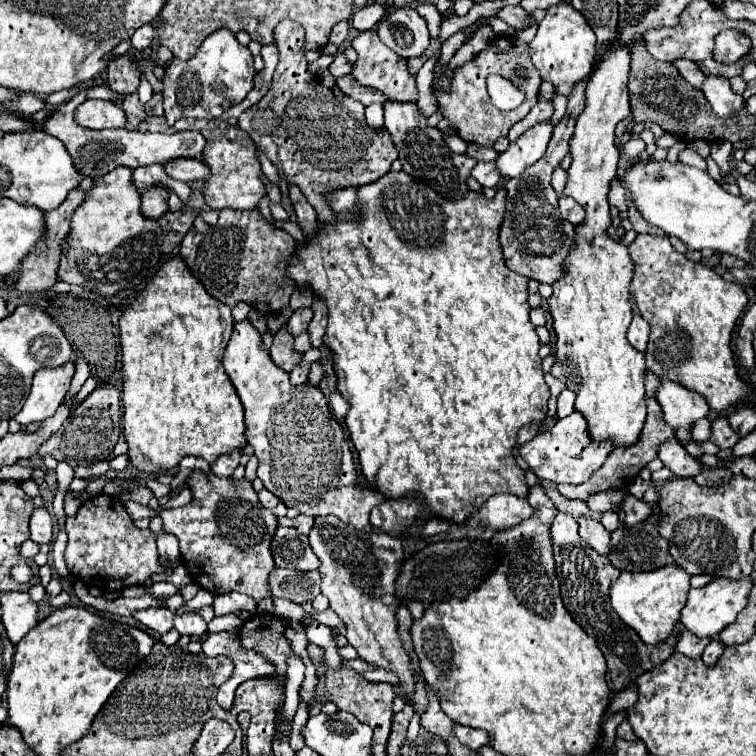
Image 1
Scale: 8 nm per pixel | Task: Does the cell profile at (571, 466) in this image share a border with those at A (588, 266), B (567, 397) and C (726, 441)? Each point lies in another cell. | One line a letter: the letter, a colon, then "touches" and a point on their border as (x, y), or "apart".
A: touches (589, 434)
B: touches (566, 415)
C: apart

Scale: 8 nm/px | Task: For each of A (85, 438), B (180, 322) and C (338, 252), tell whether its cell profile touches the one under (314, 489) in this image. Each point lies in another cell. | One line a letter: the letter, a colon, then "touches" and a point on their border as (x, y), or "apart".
A: apart
B: touches (233, 385)
C: touches (378, 491)

